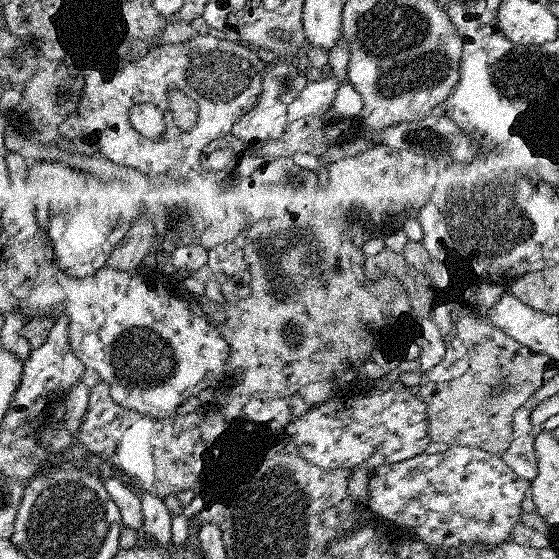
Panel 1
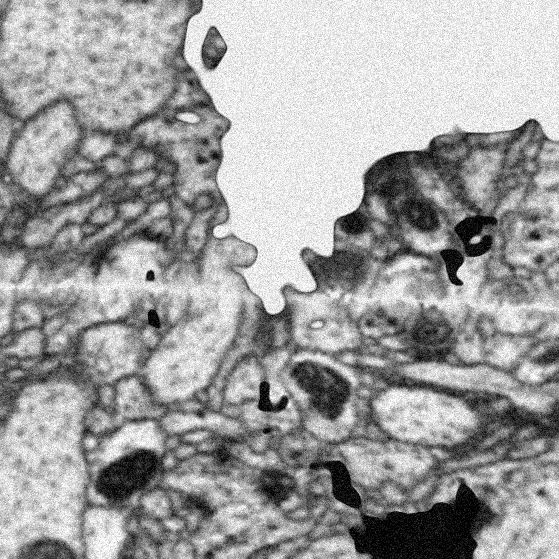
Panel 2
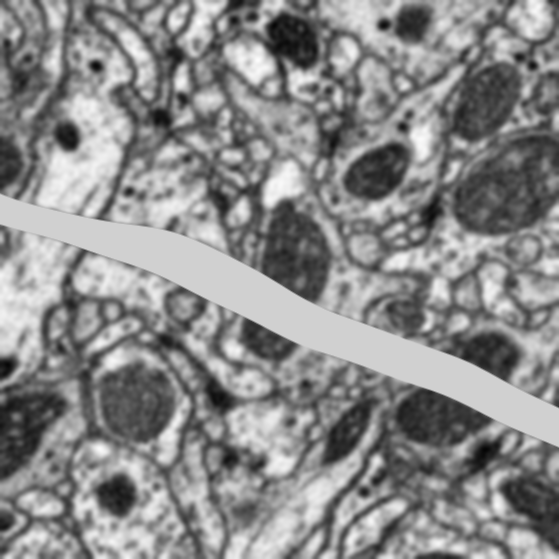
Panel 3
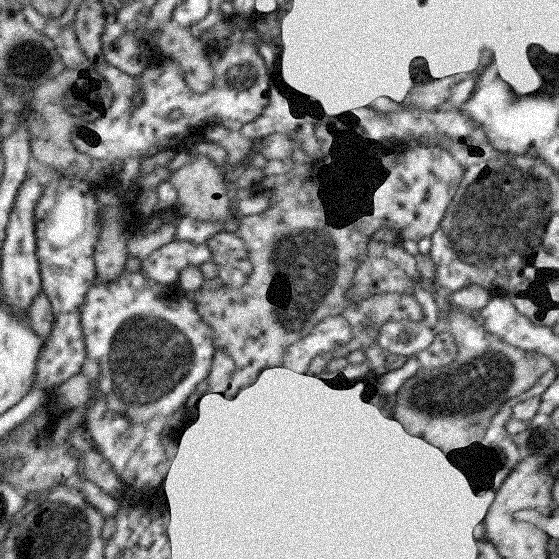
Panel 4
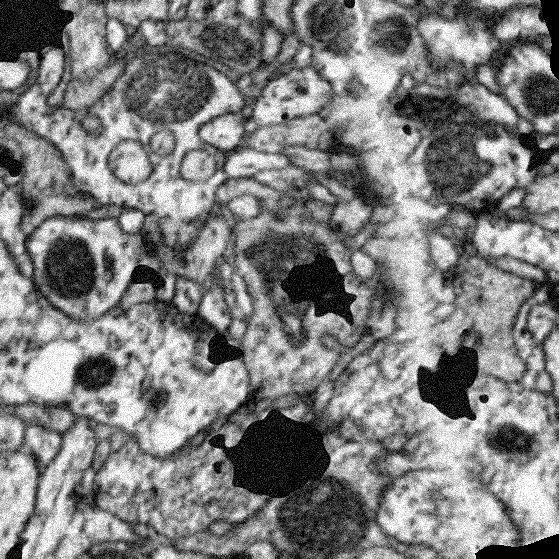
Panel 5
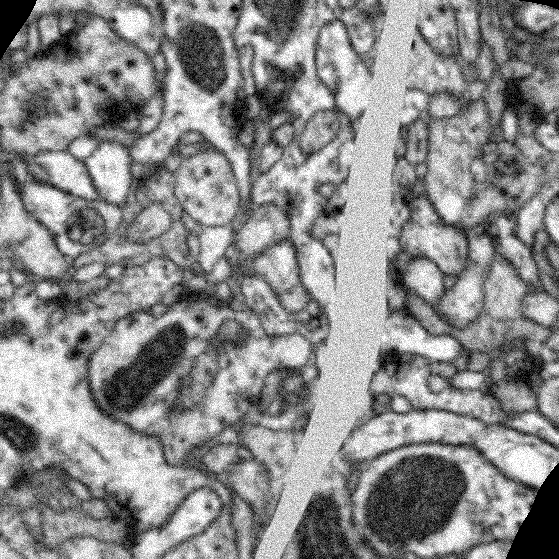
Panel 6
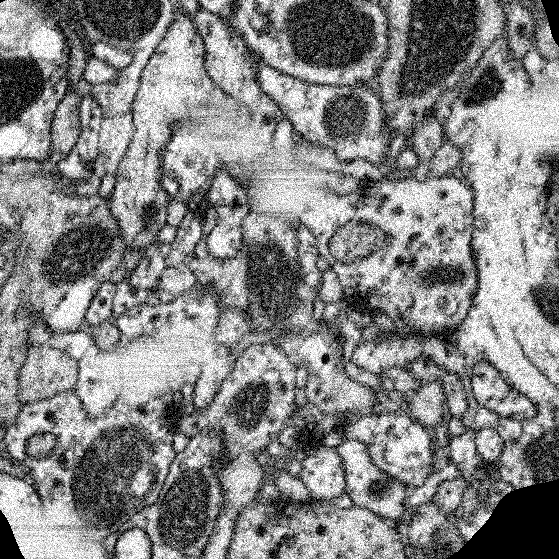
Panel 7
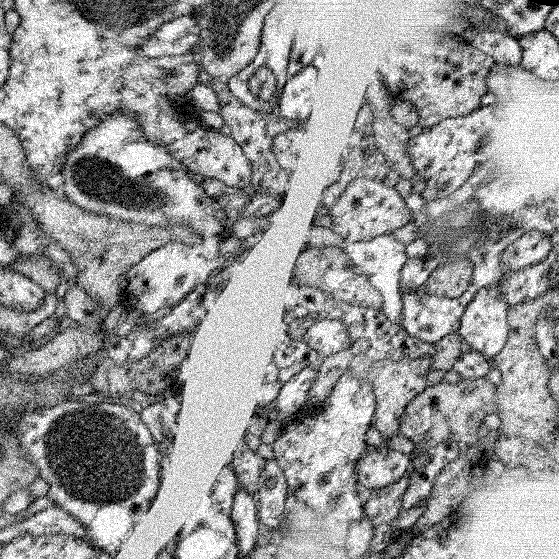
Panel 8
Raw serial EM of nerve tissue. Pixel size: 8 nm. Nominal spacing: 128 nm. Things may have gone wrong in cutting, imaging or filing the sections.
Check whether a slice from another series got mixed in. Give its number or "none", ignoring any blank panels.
2

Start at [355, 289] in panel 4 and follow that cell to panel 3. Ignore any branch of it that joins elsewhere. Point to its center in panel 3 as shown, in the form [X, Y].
[365, 248]

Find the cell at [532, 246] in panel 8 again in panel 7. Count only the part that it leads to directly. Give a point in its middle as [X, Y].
[98, 384]

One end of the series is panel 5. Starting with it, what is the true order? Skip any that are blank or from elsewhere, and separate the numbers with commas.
5, 1, 4, 3, 7, 6, 8

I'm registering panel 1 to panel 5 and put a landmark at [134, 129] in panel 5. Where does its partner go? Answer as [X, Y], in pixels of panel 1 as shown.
[163, 97]

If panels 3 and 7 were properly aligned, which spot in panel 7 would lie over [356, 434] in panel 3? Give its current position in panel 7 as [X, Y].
[141, 197]

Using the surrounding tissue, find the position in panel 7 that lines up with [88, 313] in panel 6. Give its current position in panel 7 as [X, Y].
[435, 359]

